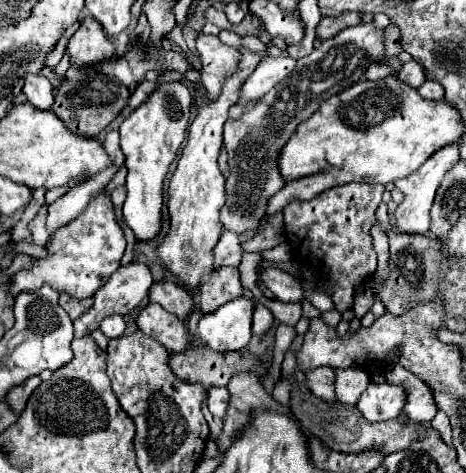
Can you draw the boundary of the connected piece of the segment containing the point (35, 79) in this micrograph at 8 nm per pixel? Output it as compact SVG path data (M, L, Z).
M29 74L29 76L25 76L23 94L39 110L49 110L51 104L53 104L53 86L41 74Z

